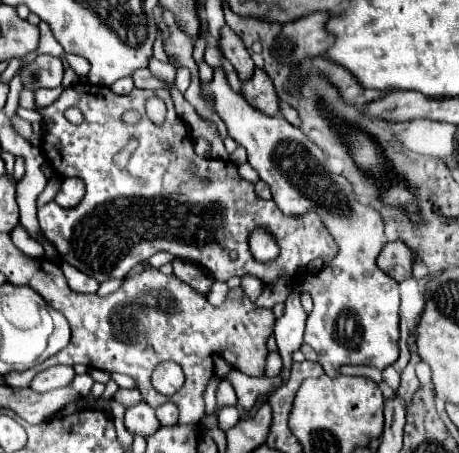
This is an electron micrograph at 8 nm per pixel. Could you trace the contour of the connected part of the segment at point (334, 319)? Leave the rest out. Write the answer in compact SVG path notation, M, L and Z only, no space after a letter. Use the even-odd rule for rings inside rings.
M219 67L213 69L213 79L209 83L201 83L201 93L203 93L203 97L213 97L215 113L223 119L229 137L233 137L249 153L249 163L259 173L259 177L271 187L273 201L277 203L277 207L287 215L303 215L305 211L313 209L321 217L321 221L327 225L327 229L331 231L335 243L339 245L339 253L333 261L329 261L321 271L317 271L313 275L311 273L303 275L301 283L297 281L297 289L311 293L313 303L315 303L313 311L307 317L305 343L309 343L315 349L317 361L321 363L325 375L337 377L339 369L343 365L369 365L369 367L377 367L379 371L393 365L399 357L399 347L397 347L397 341L399 341L399 285L389 275L385 275L375 263L377 255L381 253L383 245L387 243L381 215L375 209L357 203L351 183L345 177L331 175L325 169L323 151L315 143L311 143L301 133L301 129L293 127L283 117L265 115L263 111L251 107L243 99L243 95L235 93L229 87L229 81L227 81L223 69L219 69Z

